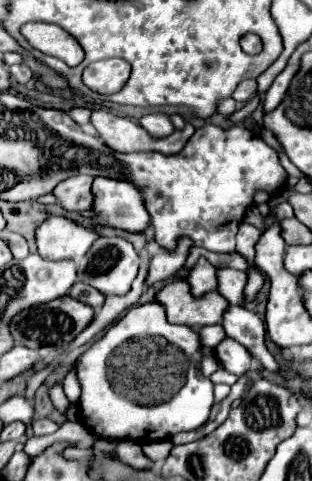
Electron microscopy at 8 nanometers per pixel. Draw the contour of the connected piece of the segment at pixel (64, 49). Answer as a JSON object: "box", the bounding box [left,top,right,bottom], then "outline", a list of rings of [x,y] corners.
{"box":[22,23,82,66],"outline":[[[26,23],[22,27],[22,35],[38,45],[45,54],[56,54],[56,57],[66,62],[68,66],[77,66],[82,62],[82,49],[78,41],[52,23]]]}

